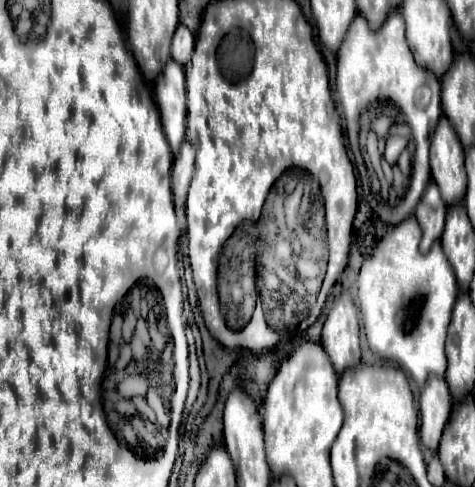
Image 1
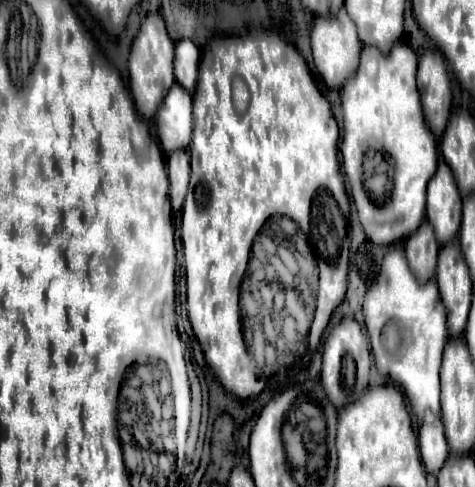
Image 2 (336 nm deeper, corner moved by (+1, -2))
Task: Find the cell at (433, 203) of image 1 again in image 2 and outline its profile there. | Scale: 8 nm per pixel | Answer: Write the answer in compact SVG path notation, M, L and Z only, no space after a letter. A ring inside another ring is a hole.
M424 220L422 226L406 242L406 258L408 258L410 270L416 274L420 282L434 278L438 250L440 250L440 244L434 236L434 230L430 222Z

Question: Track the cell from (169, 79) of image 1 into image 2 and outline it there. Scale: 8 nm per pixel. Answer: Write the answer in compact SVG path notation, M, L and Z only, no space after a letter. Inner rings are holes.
M172 84L156 112L156 128L166 154L188 148L192 138L192 94L180 84Z

